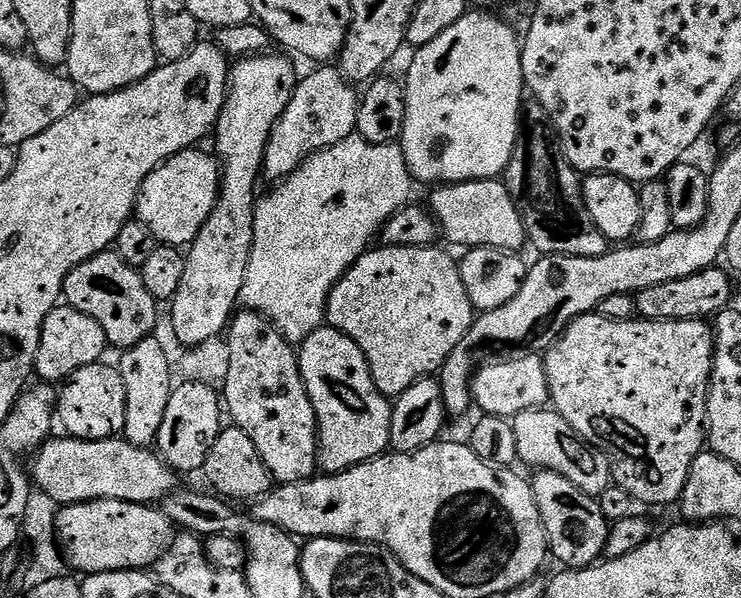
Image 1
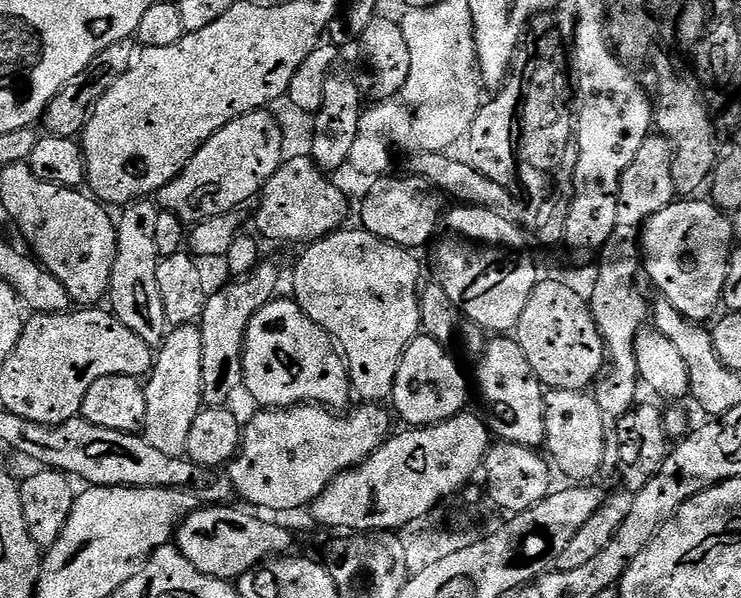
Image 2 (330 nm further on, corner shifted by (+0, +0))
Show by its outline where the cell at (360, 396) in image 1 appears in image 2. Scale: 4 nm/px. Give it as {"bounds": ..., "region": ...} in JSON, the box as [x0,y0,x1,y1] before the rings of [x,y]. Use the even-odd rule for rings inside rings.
{"bounds":[243,299,350,410],"region":[[[280,299],[263,304],[246,330],[243,391],[248,391],[264,410],[283,410],[303,403],[343,409],[349,403],[348,396],[350,400],[350,385],[348,365],[339,347],[301,310],[295,299]]]}

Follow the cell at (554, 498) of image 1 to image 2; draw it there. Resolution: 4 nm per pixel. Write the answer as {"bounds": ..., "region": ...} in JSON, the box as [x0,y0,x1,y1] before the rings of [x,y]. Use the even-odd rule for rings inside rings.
{"bounds":[474,334,546,449],"region":[[[500,334],[485,343],[479,357],[480,365],[474,376],[474,392],[480,395],[484,407],[483,419],[500,440],[509,440],[527,448],[539,449],[544,444],[546,418],[544,417],[544,397],[546,389],[534,374],[522,346],[515,338]]]}

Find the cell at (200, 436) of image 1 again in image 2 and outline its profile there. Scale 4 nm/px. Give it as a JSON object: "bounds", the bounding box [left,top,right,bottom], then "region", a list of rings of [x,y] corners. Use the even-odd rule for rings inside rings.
{"bounds":[198,262,280,408],"region":[[[261,262],[246,276],[233,279],[233,284],[209,295],[202,310],[198,327],[202,334],[202,390],[204,404],[210,408],[223,408],[228,399],[241,391],[244,383],[244,339],[254,314],[263,304],[277,295],[280,272],[272,264]]]}

